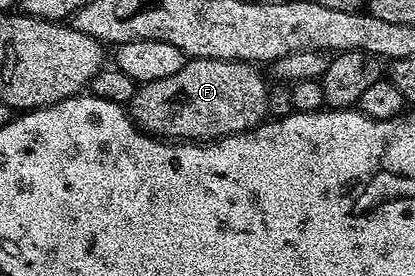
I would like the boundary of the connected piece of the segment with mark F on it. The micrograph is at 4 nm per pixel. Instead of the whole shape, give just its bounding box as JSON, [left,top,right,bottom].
[127,59,269,143]

